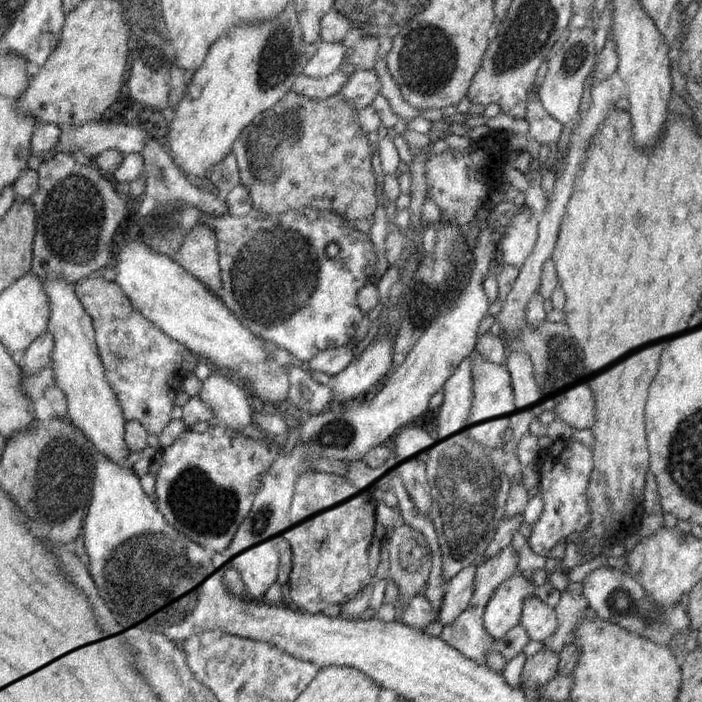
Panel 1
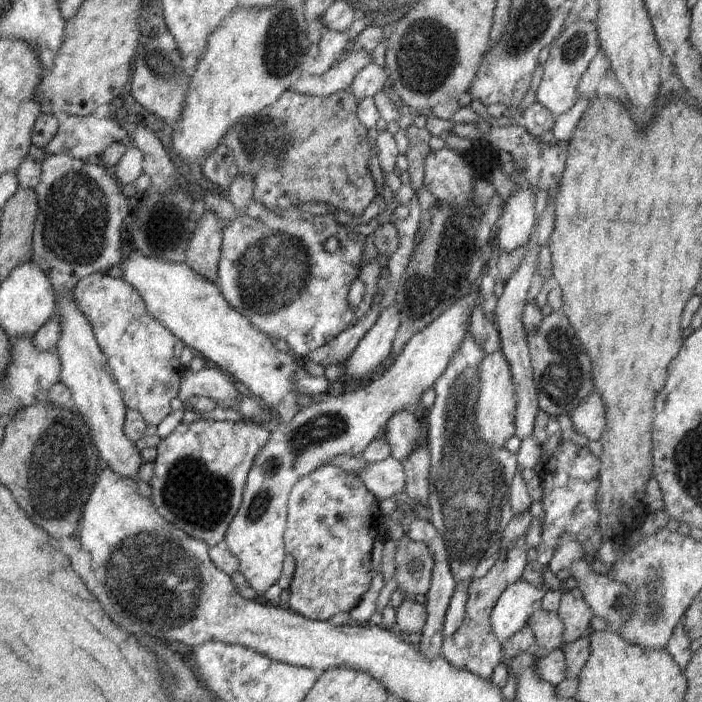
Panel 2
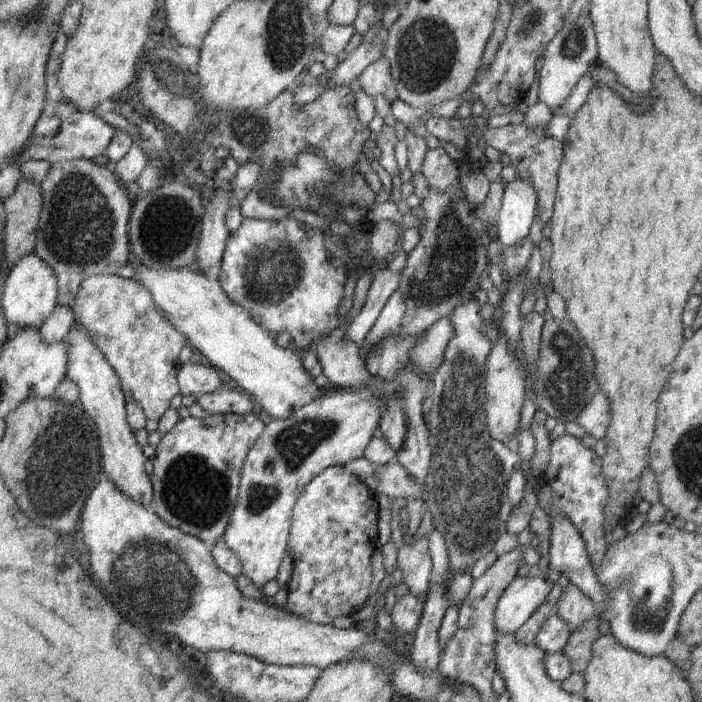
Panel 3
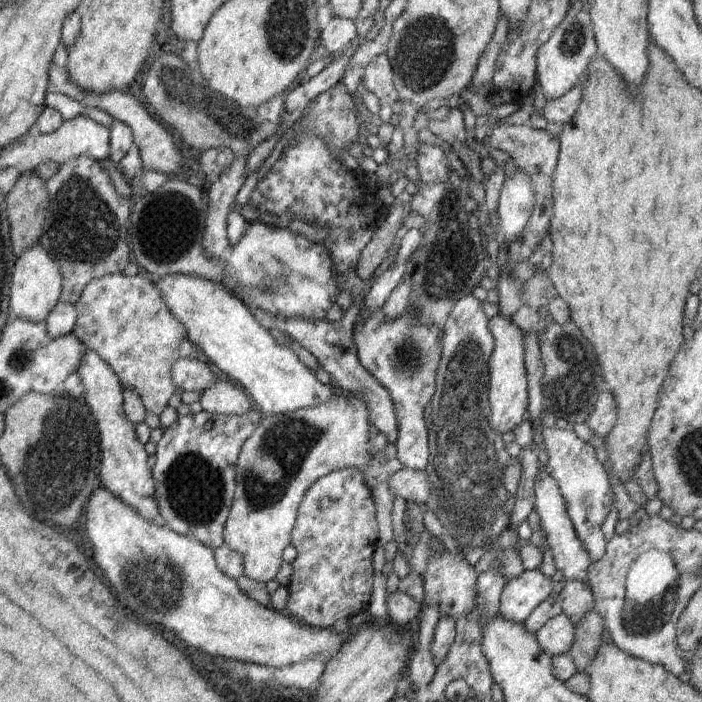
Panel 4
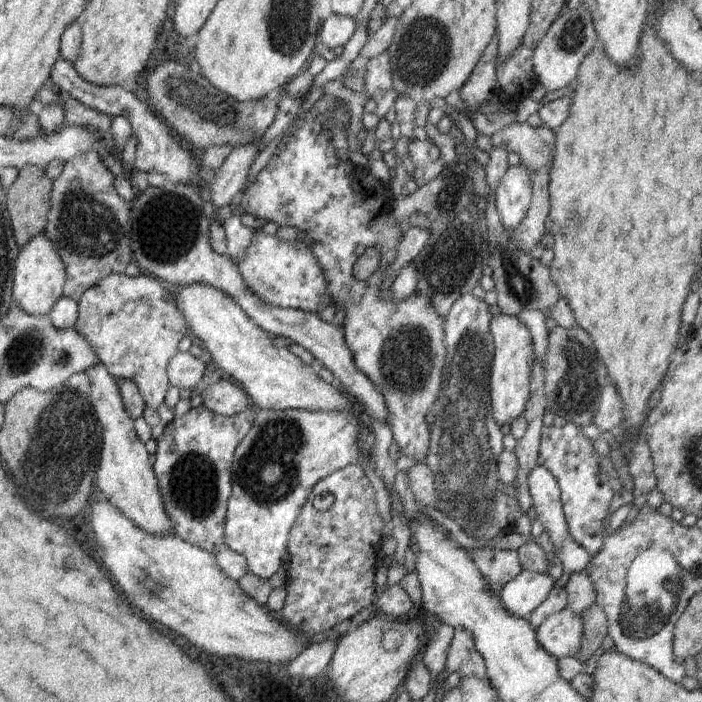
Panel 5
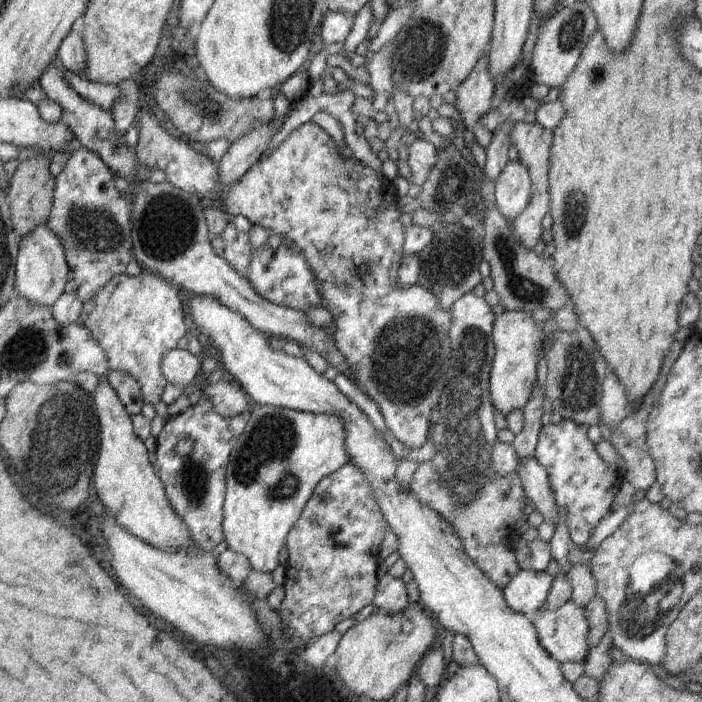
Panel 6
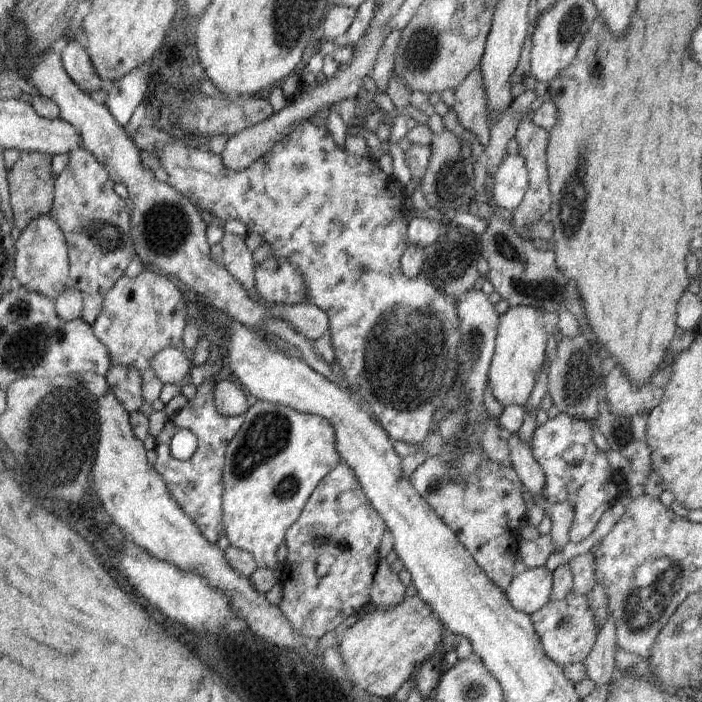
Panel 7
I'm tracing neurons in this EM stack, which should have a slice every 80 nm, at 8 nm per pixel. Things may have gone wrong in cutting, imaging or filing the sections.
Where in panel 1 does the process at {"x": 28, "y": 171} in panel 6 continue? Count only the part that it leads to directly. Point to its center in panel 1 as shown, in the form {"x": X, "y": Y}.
{"x": 10, "y": 254}

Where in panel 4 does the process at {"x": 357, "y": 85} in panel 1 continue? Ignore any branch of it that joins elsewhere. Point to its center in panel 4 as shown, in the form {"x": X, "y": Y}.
{"x": 378, "y": 78}

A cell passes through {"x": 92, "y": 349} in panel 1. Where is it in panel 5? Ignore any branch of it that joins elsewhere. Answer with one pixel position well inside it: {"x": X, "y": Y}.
{"x": 124, "y": 477}

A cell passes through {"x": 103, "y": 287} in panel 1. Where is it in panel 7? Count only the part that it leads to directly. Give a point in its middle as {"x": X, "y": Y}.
{"x": 141, "y": 316}

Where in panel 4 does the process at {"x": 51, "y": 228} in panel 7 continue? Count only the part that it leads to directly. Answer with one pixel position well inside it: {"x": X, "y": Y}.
{"x": 36, "y": 281}

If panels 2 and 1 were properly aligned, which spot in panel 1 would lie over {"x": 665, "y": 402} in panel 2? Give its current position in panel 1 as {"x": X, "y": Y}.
{"x": 659, "y": 390}

